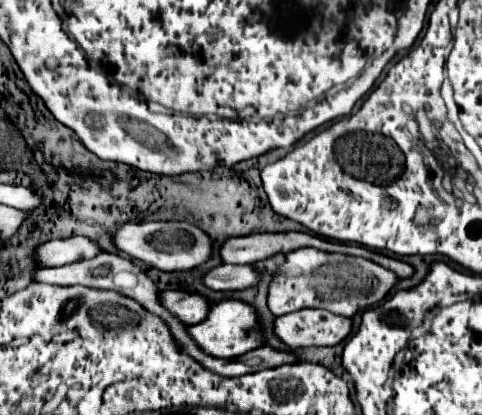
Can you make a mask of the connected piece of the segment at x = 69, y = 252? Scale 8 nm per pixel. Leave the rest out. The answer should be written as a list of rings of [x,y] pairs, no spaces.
[[[69,237],[55,239],[39,245],[35,251],[35,261],[39,267],[61,267],[67,263],[75,263],[81,259],[89,259],[101,253],[101,247],[87,237]]]

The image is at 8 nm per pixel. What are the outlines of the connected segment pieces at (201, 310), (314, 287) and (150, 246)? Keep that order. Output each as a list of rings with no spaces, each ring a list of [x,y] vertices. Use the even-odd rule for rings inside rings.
[[[163,291],[161,303],[187,325],[197,325],[199,321],[205,321],[211,307],[207,297],[185,291]]]
[[[297,249],[287,253],[285,263],[269,287],[269,309],[273,315],[287,315],[305,307],[327,309],[343,317],[353,317],[355,313],[383,301],[387,293],[399,283],[397,273],[383,269],[365,257],[327,253],[319,249]]]
[[[155,221],[137,225],[125,223],[117,229],[113,241],[123,253],[141,259],[161,271],[189,271],[199,267],[201,263],[209,261],[213,249],[213,241],[207,237],[207,233],[187,221]]]

